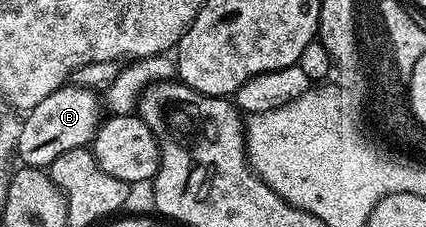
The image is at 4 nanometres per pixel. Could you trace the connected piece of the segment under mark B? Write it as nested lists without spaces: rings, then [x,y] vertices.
[[[72,85],[55,89],[51,97],[43,97],[43,101],[39,101],[39,105],[32,107],[24,116],[16,158],[21,158],[24,166],[45,169],[51,161],[55,161],[55,157],[59,157],[59,153],[67,153],[67,149],[89,147],[103,122],[101,111],[103,103],[96,91]]]

